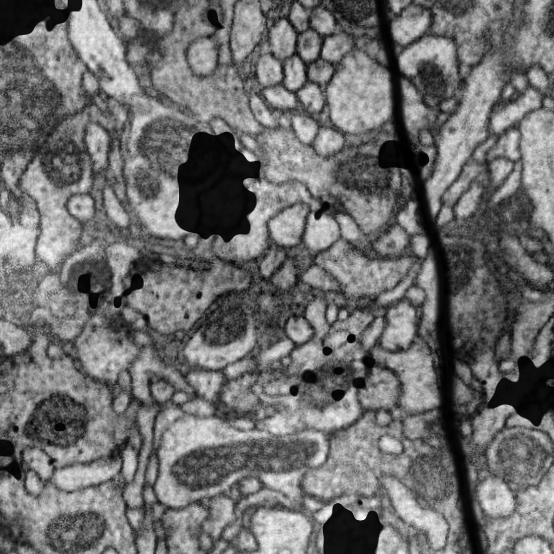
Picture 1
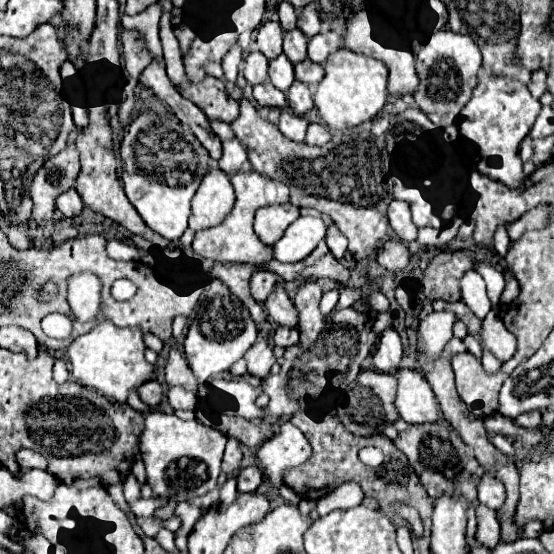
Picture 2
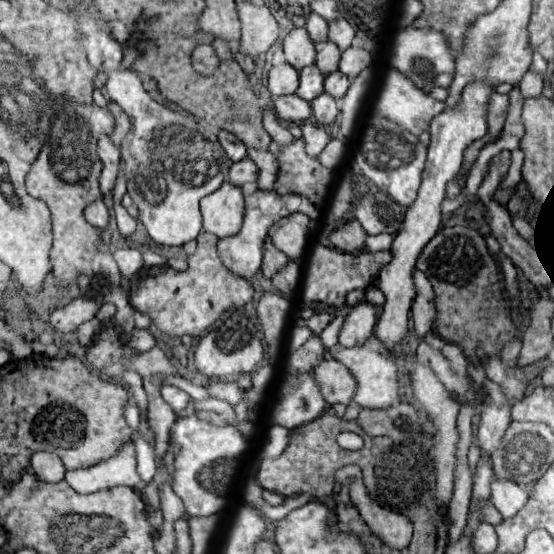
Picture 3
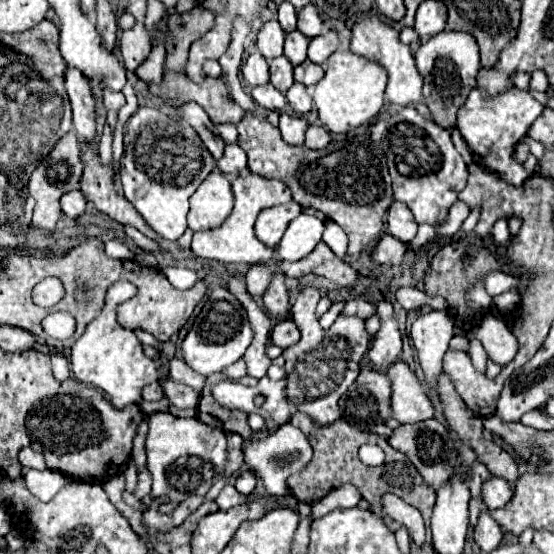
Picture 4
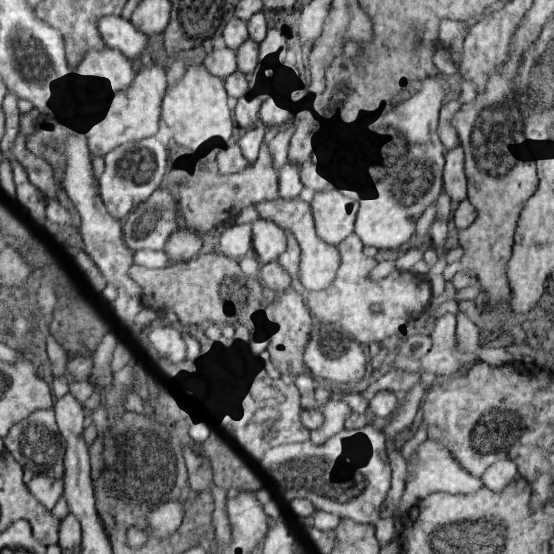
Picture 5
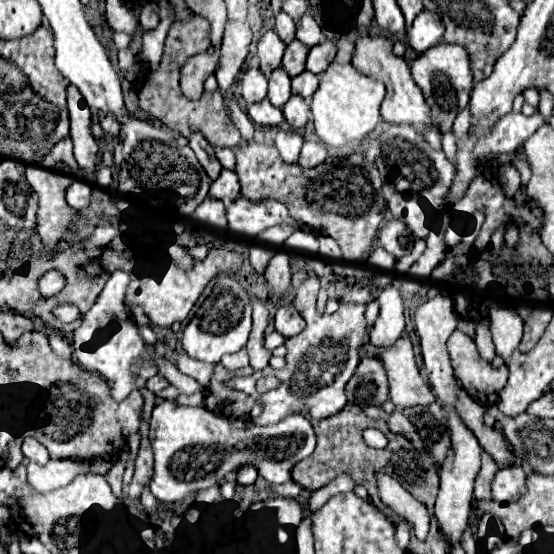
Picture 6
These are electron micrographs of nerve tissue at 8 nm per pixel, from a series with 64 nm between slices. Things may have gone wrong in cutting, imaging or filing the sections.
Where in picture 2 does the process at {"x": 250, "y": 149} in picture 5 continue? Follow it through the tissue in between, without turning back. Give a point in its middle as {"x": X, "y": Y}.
{"x": 291, "y": 125}

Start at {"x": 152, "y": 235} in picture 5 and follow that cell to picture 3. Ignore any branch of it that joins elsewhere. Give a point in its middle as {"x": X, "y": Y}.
{"x": 380, "y": 214}

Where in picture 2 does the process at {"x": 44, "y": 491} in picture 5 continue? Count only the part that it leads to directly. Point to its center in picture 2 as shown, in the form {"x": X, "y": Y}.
{"x": 490, "y": 492}

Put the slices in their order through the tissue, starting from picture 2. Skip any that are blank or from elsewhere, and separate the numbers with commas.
2, 4, 6, 1, 3, 5

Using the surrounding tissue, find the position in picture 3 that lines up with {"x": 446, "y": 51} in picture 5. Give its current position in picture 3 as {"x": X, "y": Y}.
{"x": 114, "y": 51}

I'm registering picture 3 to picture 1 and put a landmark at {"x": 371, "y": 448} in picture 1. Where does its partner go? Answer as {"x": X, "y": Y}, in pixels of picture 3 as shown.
{"x": 331, "y": 446}

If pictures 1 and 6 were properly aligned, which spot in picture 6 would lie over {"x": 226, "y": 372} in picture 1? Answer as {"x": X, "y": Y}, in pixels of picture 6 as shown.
{"x": 220, "y": 365}

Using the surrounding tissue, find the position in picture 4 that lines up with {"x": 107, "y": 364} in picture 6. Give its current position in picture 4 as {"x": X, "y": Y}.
{"x": 104, "y": 376}

